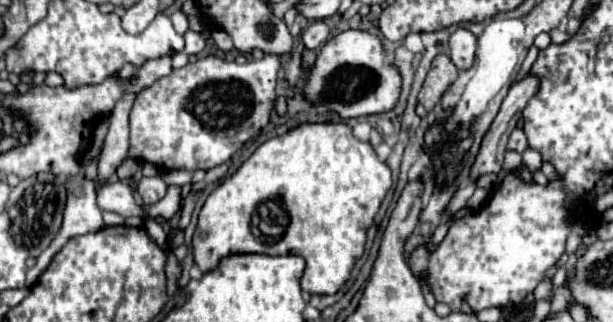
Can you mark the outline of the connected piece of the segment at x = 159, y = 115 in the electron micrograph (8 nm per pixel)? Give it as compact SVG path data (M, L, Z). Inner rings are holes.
M265 54L265 58L261 60L251 60L251 62L245 62L245 64L237 64L237 62L229 62L229 60L223 60L223 58L217 58L217 56L205 56L205 58L199 58L195 64L187 64L179 70L173 70L169 76L157 80L153 86L147 86L143 88L135 102L133 102L133 108L131 108L131 114L129 114L129 120L131 120L131 144L129 144L129 156L139 160L139 162L151 162L155 164L157 168L161 170L189 170L189 172L195 172L195 170L209 170L209 168L215 168L223 162L227 162L237 150L241 150L241 146L251 140L255 134L259 134L261 128L267 126L269 122L269 114L273 110L273 100L275 100L275 80L277 80L277 70L279 70L279 56L271 56L271 54Z

